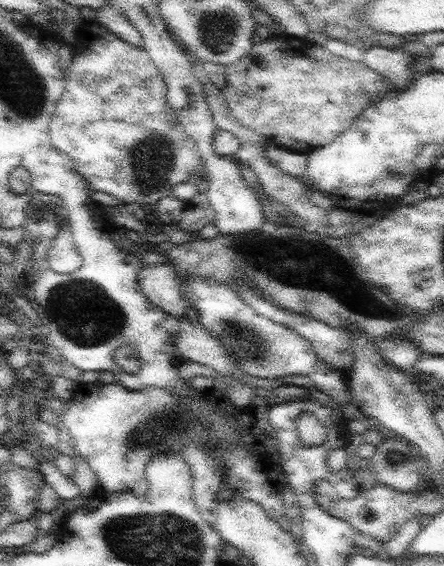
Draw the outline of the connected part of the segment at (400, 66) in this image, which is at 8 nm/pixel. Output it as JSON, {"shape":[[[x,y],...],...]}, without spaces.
{"shape":[[[374,46],[365,51],[362,61],[375,73],[381,73],[386,81],[392,83],[391,89],[394,87],[396,91],[405,89],[412,78],[412,56],[403,48]]]}

